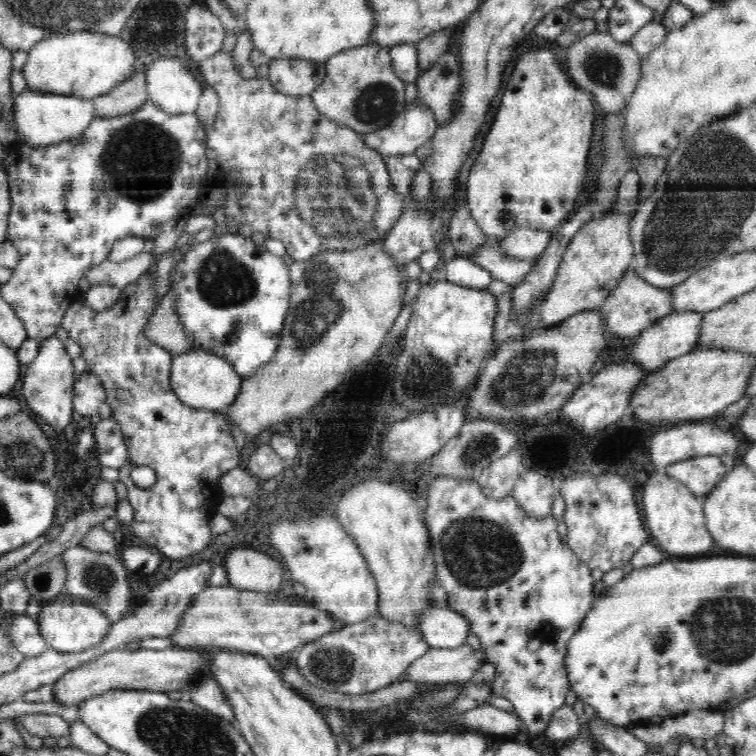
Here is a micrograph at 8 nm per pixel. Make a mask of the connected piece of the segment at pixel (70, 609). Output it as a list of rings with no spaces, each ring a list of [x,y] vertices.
[[[59,594],[54,599],[41,603],[42,609],[36,621],[46,643],[61,653],[75,653],[98,646],[106,638],[113,622],[96,606],[76,602],[67,604],[62,601],[61,596],[62,594]]]

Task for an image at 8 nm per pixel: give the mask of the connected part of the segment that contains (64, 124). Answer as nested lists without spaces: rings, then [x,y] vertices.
[[[28,88],[16,96],[13,106],[18,139],[32,147],[45,147],[76,138],[90,126],[96,116],[92,100],[83,100],[76,96],[63,96],[62,94],[45,94]]]

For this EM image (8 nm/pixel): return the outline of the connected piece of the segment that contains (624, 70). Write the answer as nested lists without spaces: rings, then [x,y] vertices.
[[[597,30],[580,37],[566,49],[569,78],[577,87],[592,94],[604,114],[624,111],[641,78],[641,60],[630,43],[617,41],[610,33]]]

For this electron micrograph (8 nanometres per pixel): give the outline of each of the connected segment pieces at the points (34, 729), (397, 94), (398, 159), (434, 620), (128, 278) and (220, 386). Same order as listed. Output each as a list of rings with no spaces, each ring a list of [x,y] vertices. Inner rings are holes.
[[[23,714],[16,717],[16,721],[21,722],[26,728],[26,732],[44,739],[49,736],[68,737],[70,735],[71,723],[67,722],[56,714]]]
[[[366,43],[332,55],[326,64],[327,78],[311,98],[319,112],[330,121],[358,134],[386,128],[405,109],[406,84],[394,73],[389,50]]]
[[[412,154],[385,155],[384,158],[392,187],[400,195],[410,196],[413,192],[413,182],[420,168],[421,160]]]
[[[428,608],[426,612],[422,612],[422,616],[417,620],[417,628],[427,639],[430,648],[458,648],[464,643],[473,643],[474,637],[470,630],[468,619],[454,610],[447,608]]]
[[[146,248],[144,252],[128,258],[122,262],[112,262],[109,258],[102,264],[90,268],[85,274],[91,285],[112,284],[121,290],[136,282],[146,272],[151,272],[161,256],[151,256],[151,249]]]
[[[190,350],[187,353],[173,355],[170,386],[172,392],[186,405],[193,409],[224,411],[236,400],[243,378],[225,358],[207,353],[204,350]]]

